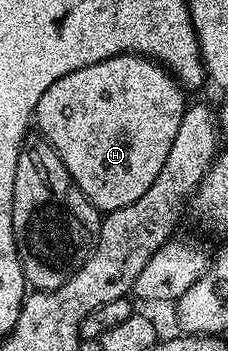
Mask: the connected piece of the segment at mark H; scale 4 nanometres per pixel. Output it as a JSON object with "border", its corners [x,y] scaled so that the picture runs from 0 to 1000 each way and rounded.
{"border":[[[539,148],[526,160],[465,165],[447,177],[412,177],[395,188],[360,188],[360,199],[325,199],[272,222],[254,222],[254,234],[237,234],[237,245],[219,245],[219,256],[202,256],[202,268],[184,268],[184,279],[167,279],[167,302],[149,322],[149,365],[246,430],[254,450],[272,450],[307,507],[325,507],[325,519],[351,533],[360,553],[377,553],[386,573],[417,593],[439,595],[443,607],[469,610],[500,598],[535,598],[535,587],[570,587],[570,575],[605,575],[605,564],[623,564],[623,553],[640,553],[640,541],[658,541],[658,530],[675,530],[675,507],[693,507],[711,473],[728,473],[728,439],[746,439],[746,416],[763,416],[763,382],[781,382],[781,370],[798,359],[816,305],[807,271],[816,262],[789,231],[715,182],[697,182],[654,160],[618,160],[592,148]]]}

